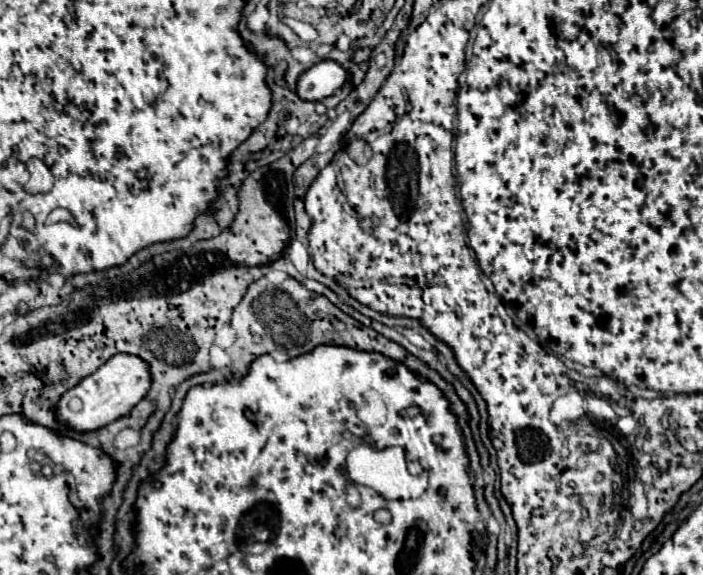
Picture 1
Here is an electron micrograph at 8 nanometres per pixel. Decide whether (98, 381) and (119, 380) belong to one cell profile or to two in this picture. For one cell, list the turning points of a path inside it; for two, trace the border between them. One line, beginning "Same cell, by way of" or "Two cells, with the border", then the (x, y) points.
Same cell, by way of (109, 380)

